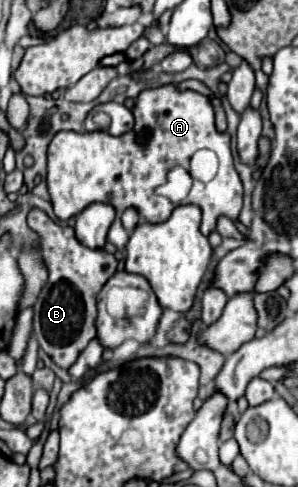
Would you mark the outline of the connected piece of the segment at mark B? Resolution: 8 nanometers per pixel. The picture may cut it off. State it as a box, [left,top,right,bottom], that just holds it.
[28,210,118,370]

